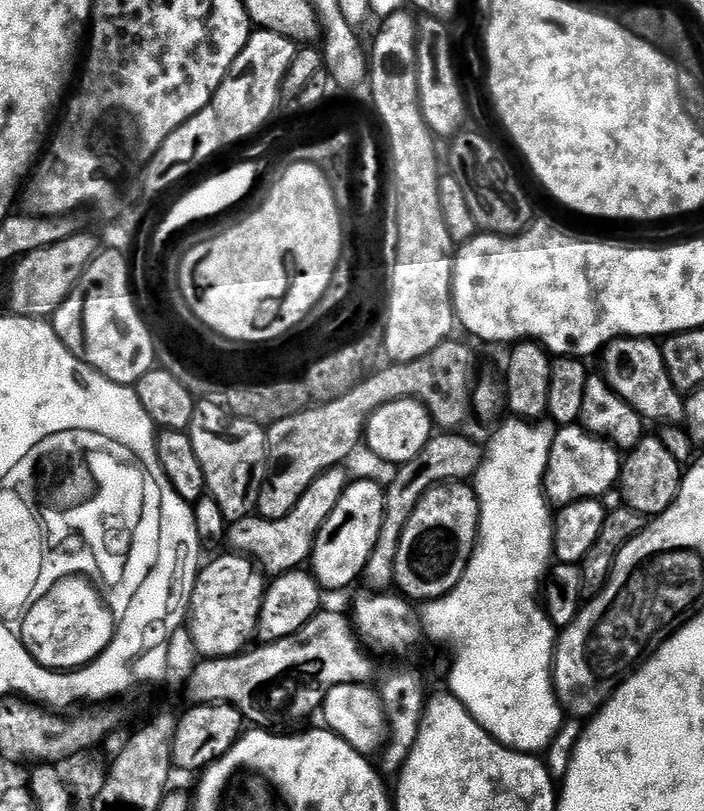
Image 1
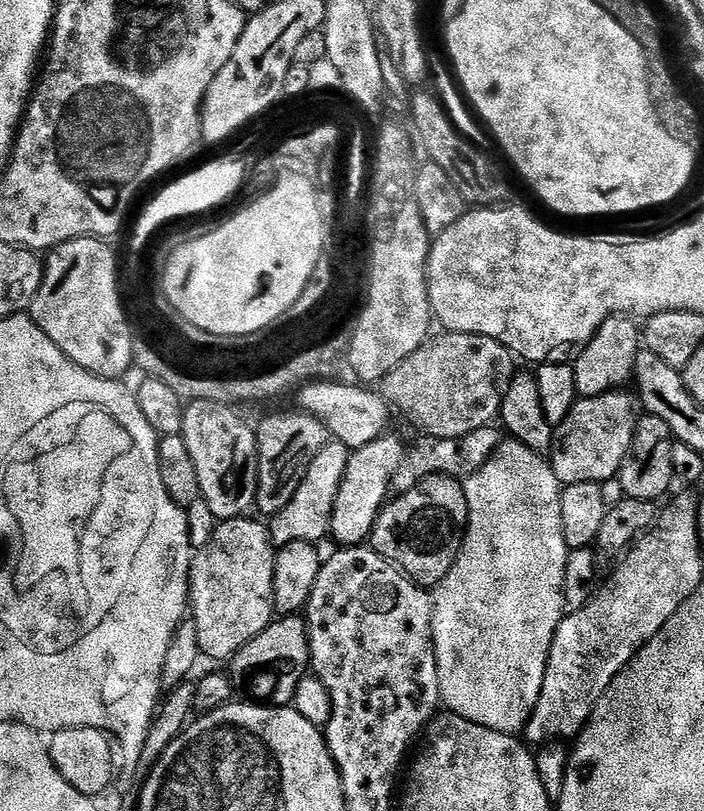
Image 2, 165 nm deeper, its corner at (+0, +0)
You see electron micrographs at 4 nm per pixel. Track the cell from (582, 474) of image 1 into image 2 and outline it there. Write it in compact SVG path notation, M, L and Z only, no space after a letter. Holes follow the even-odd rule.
M615 392L590 400L577 399L570 415L555 425L550 463L561 486L582 482L603 485L604 480L619 473L636 428L632 404L620 395L624 394Z

